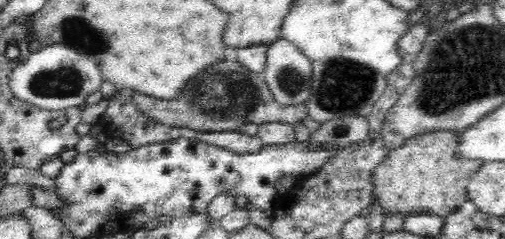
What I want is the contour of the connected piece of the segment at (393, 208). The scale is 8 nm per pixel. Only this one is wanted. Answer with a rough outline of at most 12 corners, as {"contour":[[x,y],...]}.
{"contour":[[455,131],[415,135],[374,170],[386,214],[446,217],[484,163]]}

